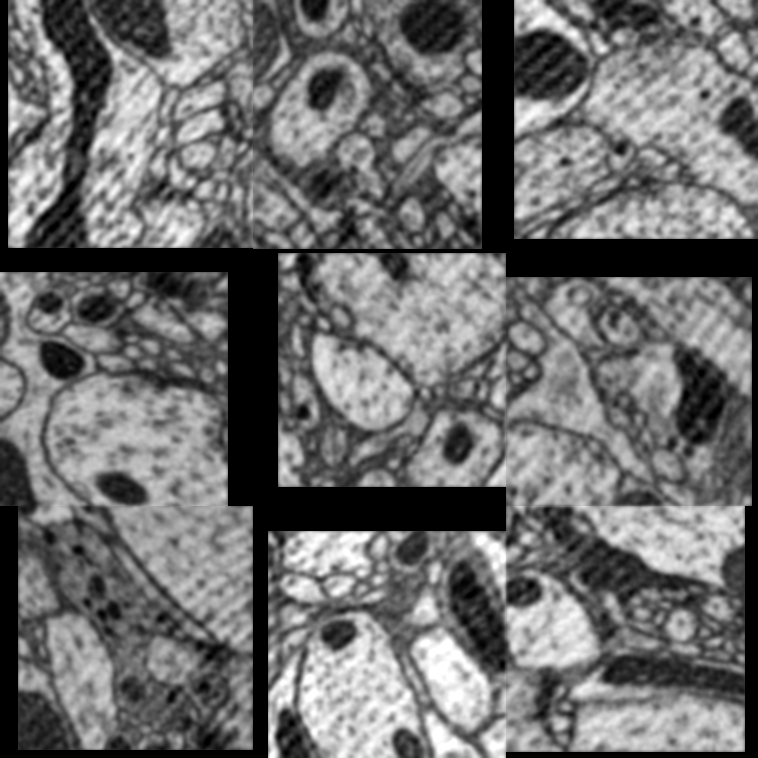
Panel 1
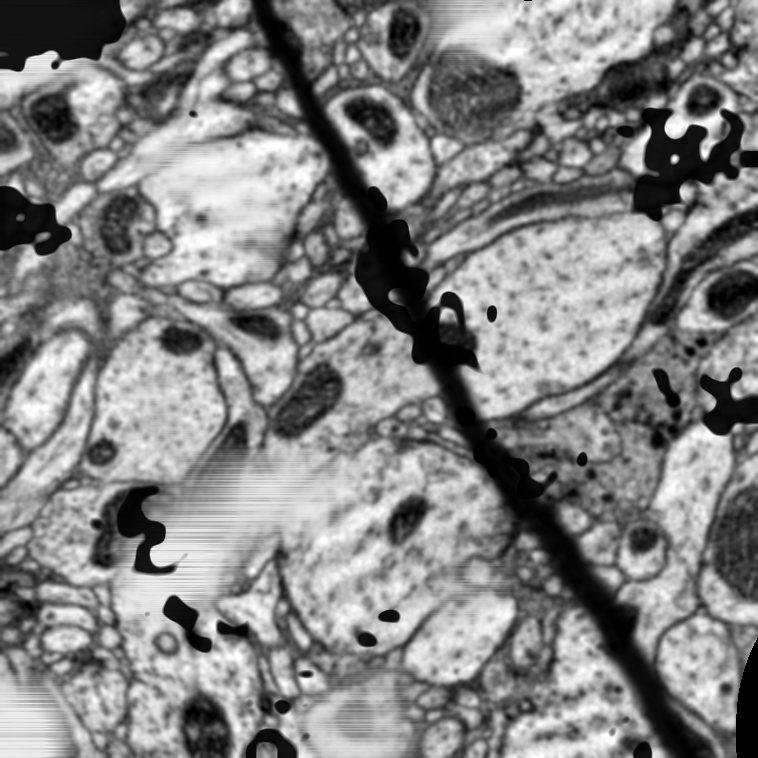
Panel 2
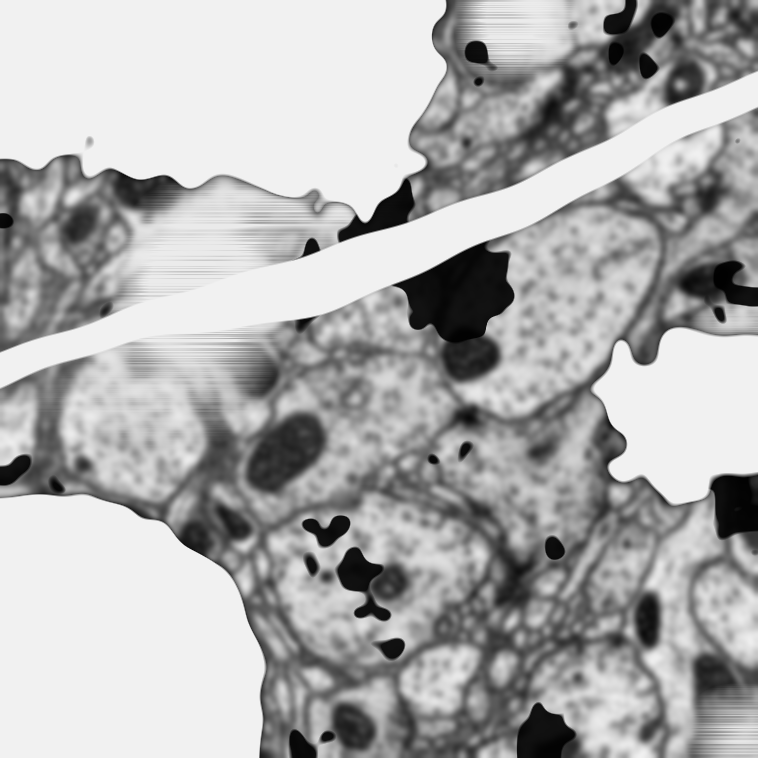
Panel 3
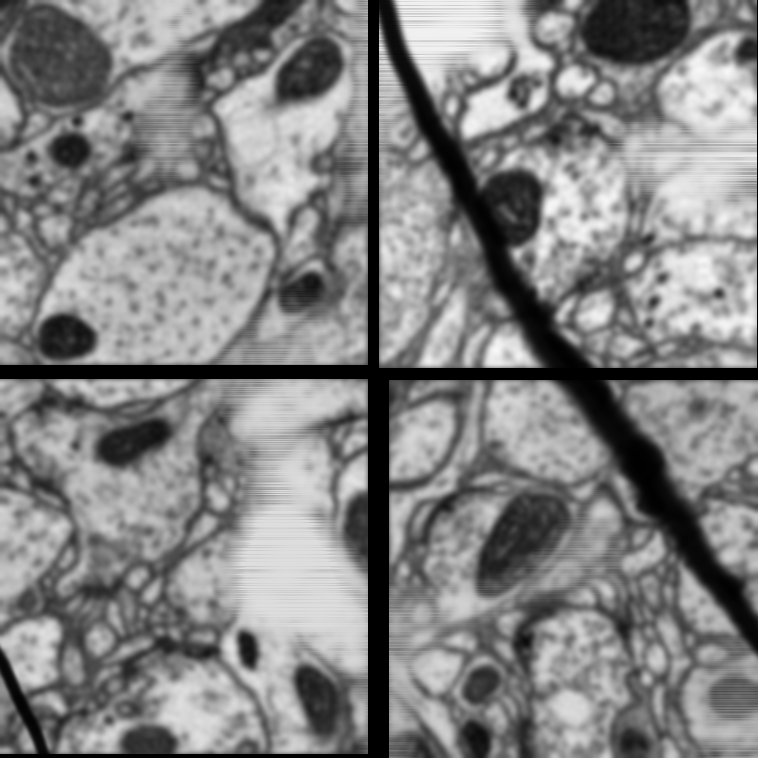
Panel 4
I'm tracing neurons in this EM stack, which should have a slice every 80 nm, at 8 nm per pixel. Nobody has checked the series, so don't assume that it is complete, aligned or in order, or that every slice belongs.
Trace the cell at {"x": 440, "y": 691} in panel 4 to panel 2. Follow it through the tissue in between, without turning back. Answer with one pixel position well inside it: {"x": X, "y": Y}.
{"x": 63, "y": 639}

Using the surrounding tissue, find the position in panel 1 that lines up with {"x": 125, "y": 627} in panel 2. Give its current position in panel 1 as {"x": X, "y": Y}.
{"x": 143, "y": 146}

